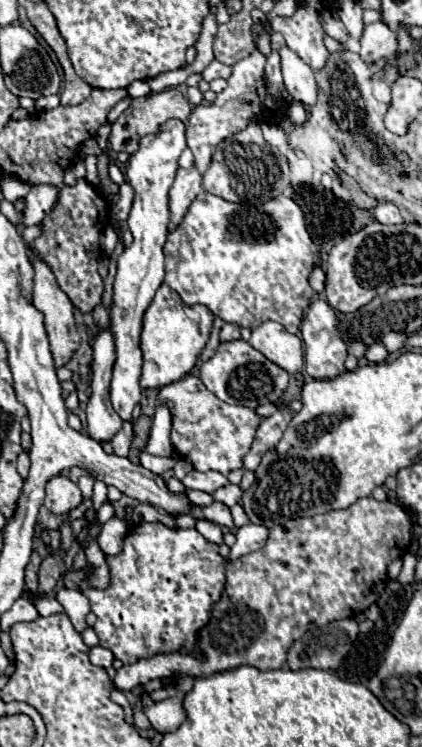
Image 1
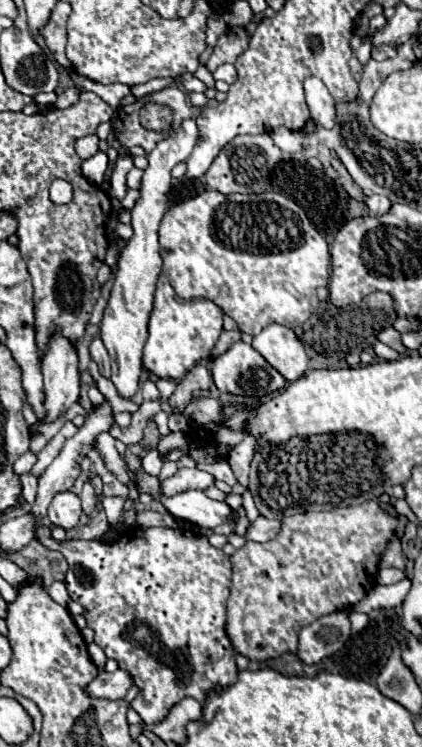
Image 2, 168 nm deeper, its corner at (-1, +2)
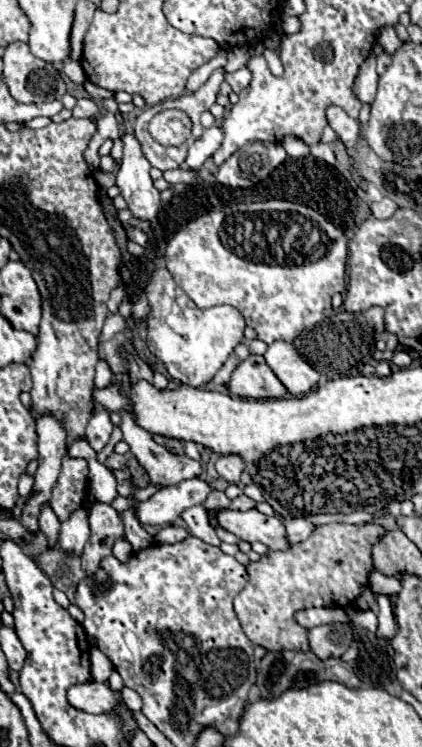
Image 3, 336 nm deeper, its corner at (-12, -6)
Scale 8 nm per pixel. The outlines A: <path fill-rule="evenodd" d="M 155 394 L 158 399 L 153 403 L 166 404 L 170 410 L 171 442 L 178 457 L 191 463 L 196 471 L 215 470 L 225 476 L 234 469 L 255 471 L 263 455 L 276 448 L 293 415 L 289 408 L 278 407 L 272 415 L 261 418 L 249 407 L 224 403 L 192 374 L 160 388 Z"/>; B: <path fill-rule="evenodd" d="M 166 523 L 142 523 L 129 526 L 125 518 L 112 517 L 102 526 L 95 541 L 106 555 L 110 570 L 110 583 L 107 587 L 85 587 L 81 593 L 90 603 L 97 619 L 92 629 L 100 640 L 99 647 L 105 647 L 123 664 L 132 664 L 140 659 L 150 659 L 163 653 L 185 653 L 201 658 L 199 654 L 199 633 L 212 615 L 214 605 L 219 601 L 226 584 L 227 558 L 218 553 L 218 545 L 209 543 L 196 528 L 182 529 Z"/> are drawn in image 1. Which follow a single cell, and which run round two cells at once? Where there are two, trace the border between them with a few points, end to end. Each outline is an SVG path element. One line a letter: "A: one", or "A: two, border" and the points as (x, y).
A: two, border (263, 418), (255, 430), (247, 452), (242, 457), (243, 467)
B: two, border (130, 527), (123, 538), (119, 551), (115, 554), (106, 555)

